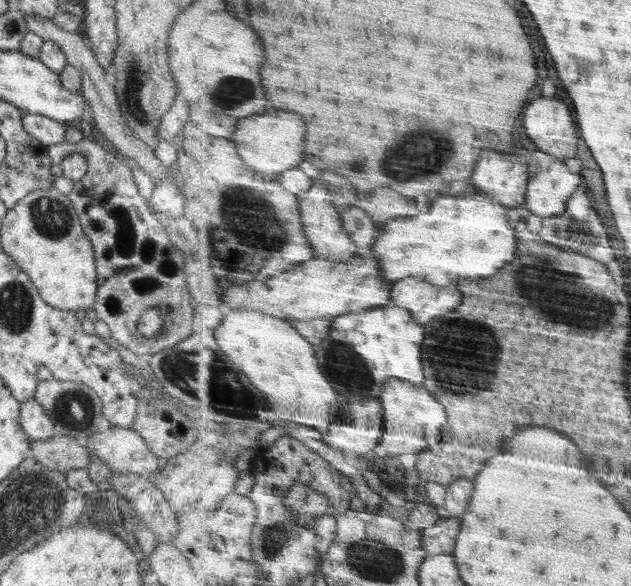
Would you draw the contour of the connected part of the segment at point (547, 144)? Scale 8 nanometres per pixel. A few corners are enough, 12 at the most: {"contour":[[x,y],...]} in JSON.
{"contour":[[554,95],[526,110],[538,149],[570,162],[578,152],[574,112]]}

